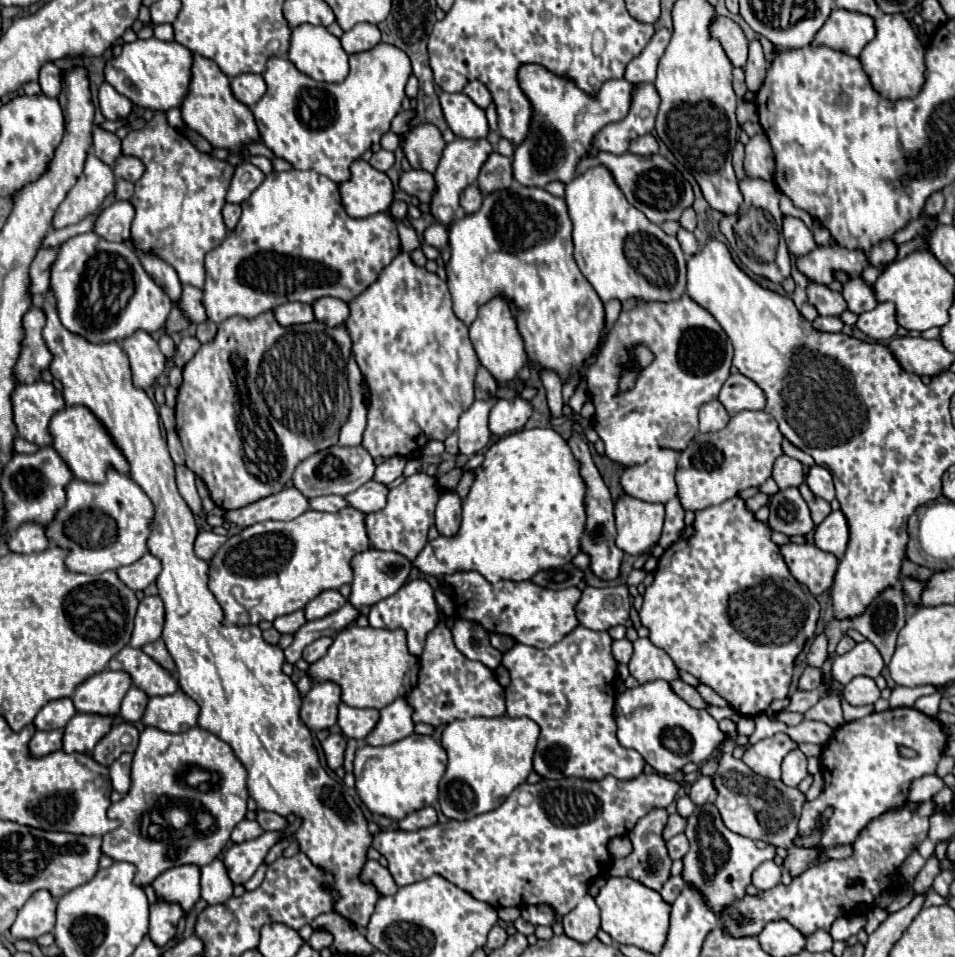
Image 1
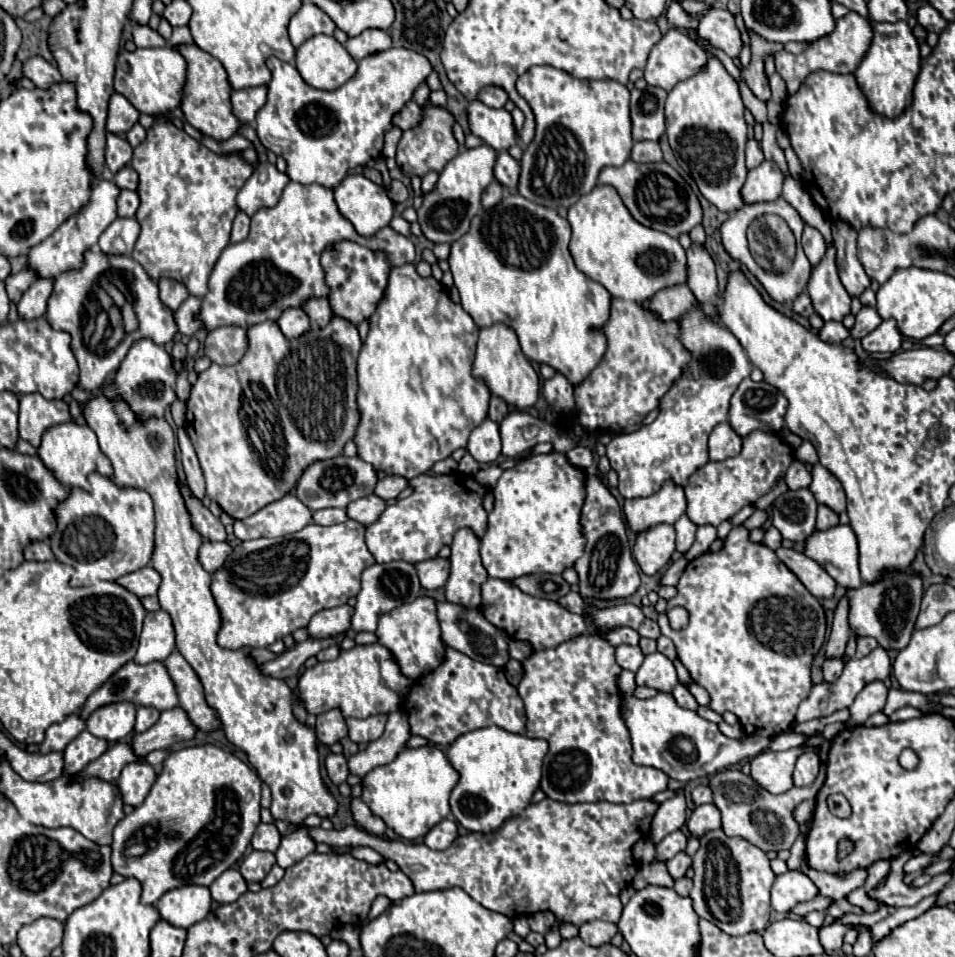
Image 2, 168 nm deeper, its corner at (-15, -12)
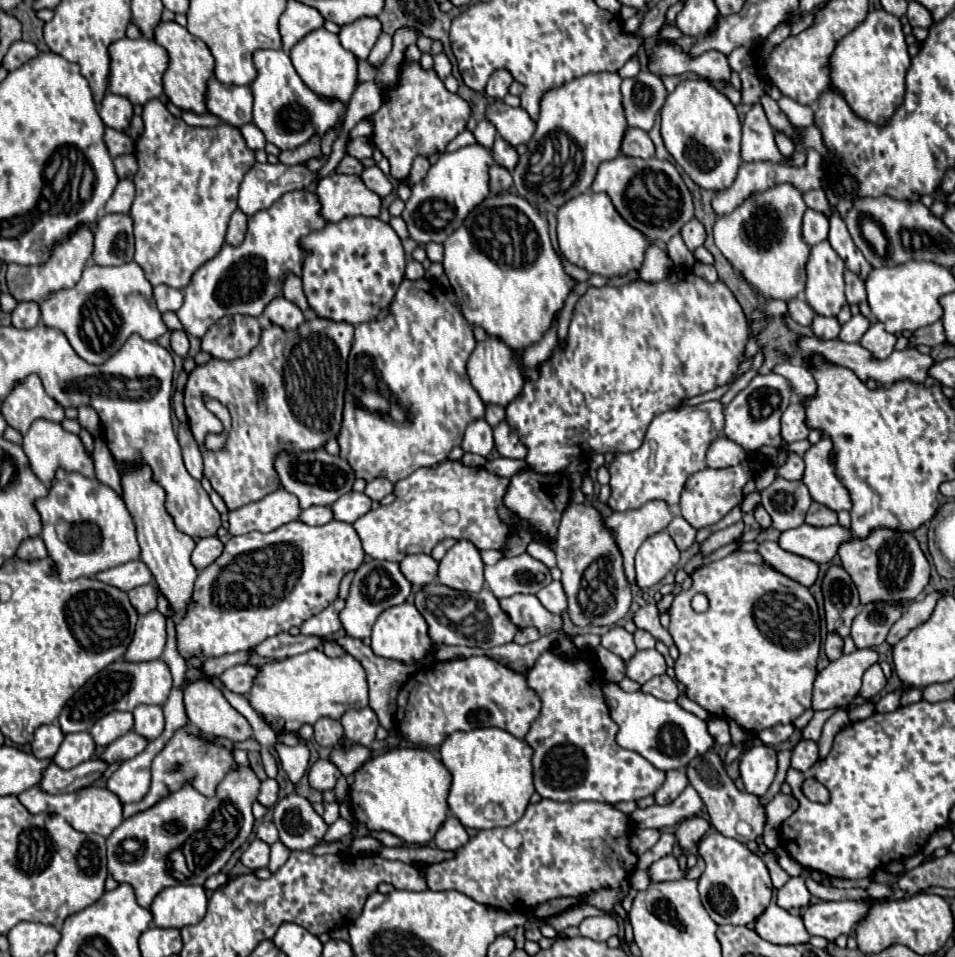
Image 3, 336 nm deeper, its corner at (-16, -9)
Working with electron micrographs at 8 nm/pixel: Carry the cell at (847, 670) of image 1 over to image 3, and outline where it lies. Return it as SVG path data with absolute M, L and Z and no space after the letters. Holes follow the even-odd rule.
M870 648L842 654L838 660L830 662L814 680L812 708L826 710L850 704L860 690L862 674L876 662L878 654Z

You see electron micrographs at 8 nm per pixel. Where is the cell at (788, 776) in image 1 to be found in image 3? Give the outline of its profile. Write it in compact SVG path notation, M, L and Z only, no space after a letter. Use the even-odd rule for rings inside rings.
M800 740L792 748L792 766L806 772L818 760L818 744L814 740Z

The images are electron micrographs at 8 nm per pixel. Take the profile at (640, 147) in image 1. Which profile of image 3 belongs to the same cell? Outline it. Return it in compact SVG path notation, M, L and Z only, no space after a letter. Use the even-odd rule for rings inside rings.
M628 126L624 132L624 138L622 138L620 152L624 156L634 156L634 158L652 158L654 144L644 130L636 130L636 128Z

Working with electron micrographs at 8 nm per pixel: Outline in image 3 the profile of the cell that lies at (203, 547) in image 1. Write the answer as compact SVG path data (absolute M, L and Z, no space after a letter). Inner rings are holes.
M216 536L200 538L196 542L196 546L194 546L194 552L192 552L190 562L194 564L196 570L202 570L202 568L210 566L222 554L222 548L224 548L224 544Z

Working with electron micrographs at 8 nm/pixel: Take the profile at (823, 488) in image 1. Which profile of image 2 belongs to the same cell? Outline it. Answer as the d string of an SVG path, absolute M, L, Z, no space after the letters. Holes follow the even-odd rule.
M819 463L813 465L811 475L813 475L813 483L811 483L809 489L815 495L817 503L823 503L823 505L831 507L835 513L845 511L847 497L843 493L843 487L841 487L839 479Z

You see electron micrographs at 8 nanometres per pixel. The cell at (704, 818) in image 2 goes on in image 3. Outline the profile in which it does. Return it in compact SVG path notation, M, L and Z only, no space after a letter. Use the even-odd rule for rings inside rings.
M694 816L694 818L680 822L674 836L676 836L676 842L682 848L682 852L696 852L696 846L702 840L702 836L706 834L708 826L710 824L700 816Z

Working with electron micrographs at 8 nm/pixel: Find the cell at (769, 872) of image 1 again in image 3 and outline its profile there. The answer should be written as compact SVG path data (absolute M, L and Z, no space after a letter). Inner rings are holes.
M790 878L778 892L776 892L776 902L780 908L806 908L810 904L810 892L804 884L804 878Z

